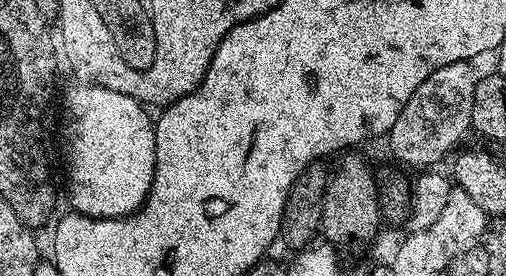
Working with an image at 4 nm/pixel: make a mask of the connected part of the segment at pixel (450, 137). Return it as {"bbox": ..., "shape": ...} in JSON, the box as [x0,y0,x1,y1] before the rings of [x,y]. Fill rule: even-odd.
{"bbox":[389,60,477,170],"shape":[[[462,60],[433,70],[433,74],[417,86],[409,102],[405,102],[389,133],[391,152],[401,163],[419,168],[415,170],[427,170],[447,155],[448,159],[464,143],[467,132],[469,136],[472,131],[473,90],[477,79],[477,72],[471,68],[474,67],[468,61]]]}

